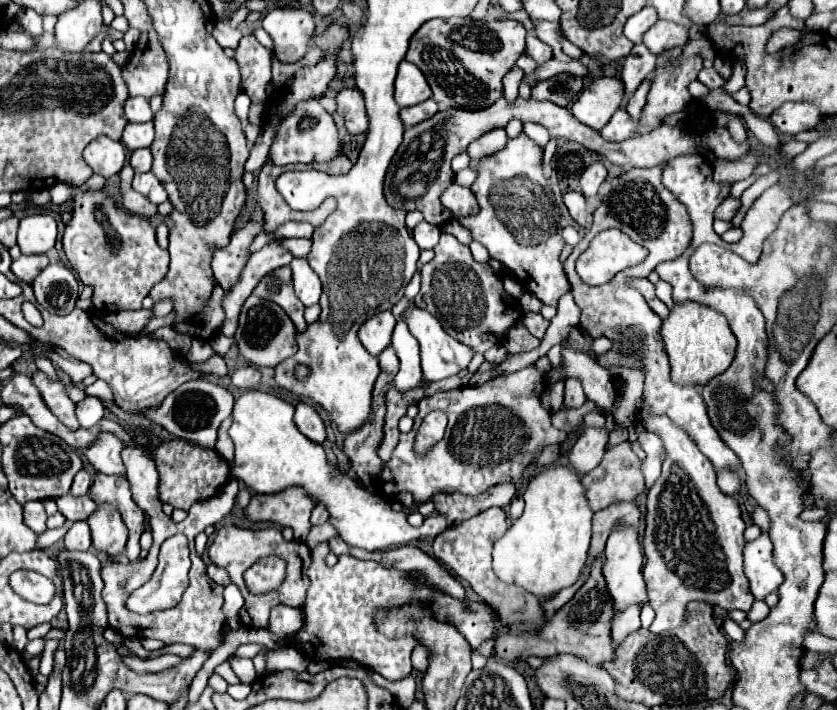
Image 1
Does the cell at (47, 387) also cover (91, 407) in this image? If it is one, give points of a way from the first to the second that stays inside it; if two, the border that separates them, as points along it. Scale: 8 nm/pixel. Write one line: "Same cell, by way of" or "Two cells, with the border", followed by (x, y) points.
Two cells, with the border (76, 404), (75, 413), (79, 422), (79, 427)

